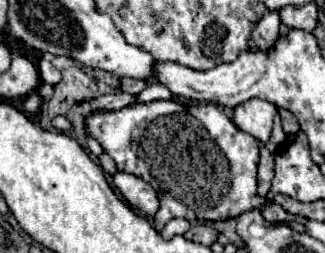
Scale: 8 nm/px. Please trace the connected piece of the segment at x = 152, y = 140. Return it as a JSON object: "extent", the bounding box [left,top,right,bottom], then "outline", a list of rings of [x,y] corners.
{"extent":[86,99,266,231],"outline":[[[170,99],[128,105],[120,111],[96,111],[86,119],[86,129],[116,161],[118,171],[142,177],[156,189],[160,197],[160,209],[154,215],[156,231],[162,231],[164,225],[174,217],[184,217],[188,221],[226,221],[244,211],[260,209],[266,203],[266,197],[258,195],[258,141],[240,131],[212,103],[182,105]]]}

